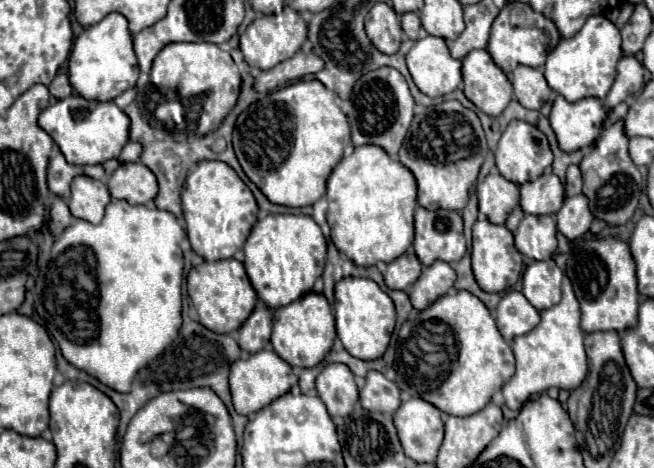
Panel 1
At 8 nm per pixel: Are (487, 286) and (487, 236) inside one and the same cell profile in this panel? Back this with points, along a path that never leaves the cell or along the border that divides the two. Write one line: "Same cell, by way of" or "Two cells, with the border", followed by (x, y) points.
Same cell, by way of (489, 261)

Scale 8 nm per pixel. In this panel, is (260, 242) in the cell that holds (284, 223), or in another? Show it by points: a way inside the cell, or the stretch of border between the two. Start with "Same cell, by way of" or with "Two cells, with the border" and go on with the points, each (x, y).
Same cell, by way of (278, 242)

